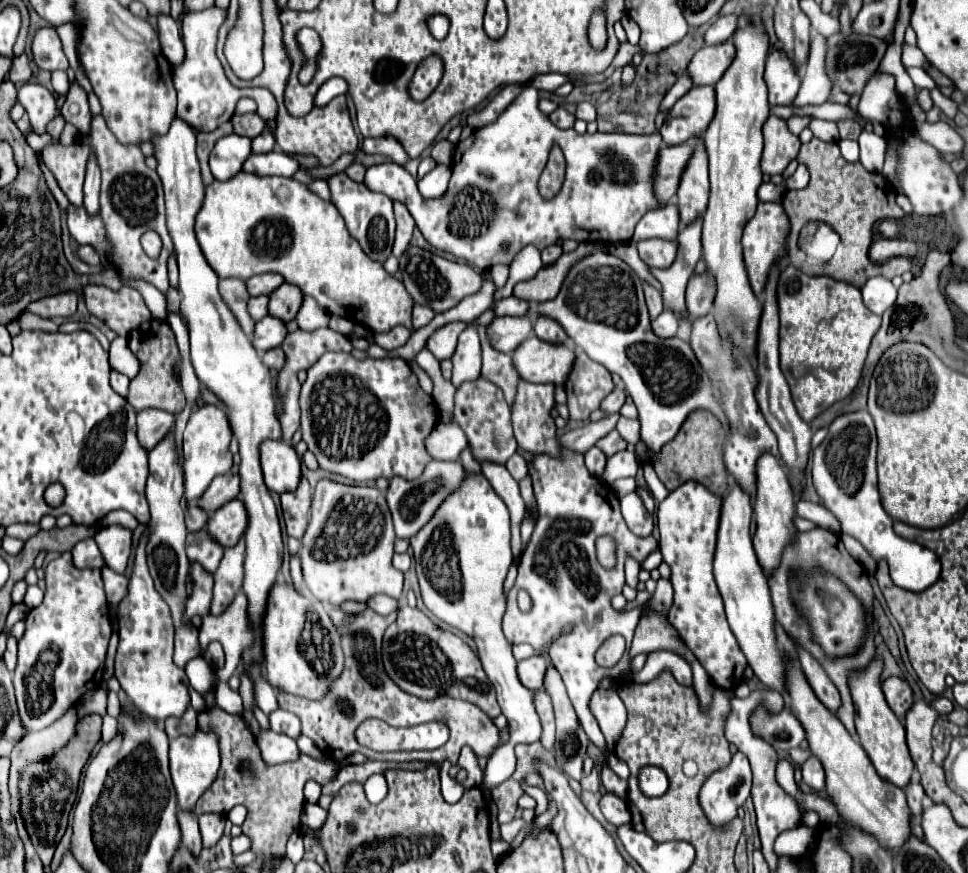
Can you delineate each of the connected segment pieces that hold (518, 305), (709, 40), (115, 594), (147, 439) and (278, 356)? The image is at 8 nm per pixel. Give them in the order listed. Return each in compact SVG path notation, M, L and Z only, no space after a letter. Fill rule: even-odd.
M507 297L507 299L499 299L493 303L493 313L495 317L503 317L503 315L527 315L529 303L521 301L517 297Z
M725 15L719 17L707 31L705 31L705 45L721 45L731 39L731 33L735 33L737 17L735 15Z
M103 567L103 581L105 581L107 601L109 601L113 615L115 615L115 603L119 603L123 599L123 593L127 593L127 577L115 573L109 567Z
M145 409L137 413L137 439L143 449L153 449L175 425L175 415L161 409Z
M275 347L275 349L269 349L269 351L265 351L263 355L261 355L261 361L269 367L269 369L275 369L275 371L279 371L281 367L283 367L283 349L279 349L279 347Z

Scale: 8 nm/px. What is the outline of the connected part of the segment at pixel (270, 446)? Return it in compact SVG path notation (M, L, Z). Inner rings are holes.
M263 441L259 447L263 479L269 491L287 493L301 479L301 459L285 441Z

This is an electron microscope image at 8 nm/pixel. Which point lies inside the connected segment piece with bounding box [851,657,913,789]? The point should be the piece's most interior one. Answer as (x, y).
(881, 734)

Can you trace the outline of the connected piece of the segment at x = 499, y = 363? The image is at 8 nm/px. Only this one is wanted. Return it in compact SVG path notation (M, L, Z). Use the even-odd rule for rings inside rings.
M479 327L479 337L481 337L481 347L483 347L483 369L481 369L481 377L489 379L491 383L497 383L509 405L513 405L515 393L517 393L517 383L519 383L519 375L513 369L511 363L511 355L503 355L495 349L489 347L487 335L485 335L485 327Z

